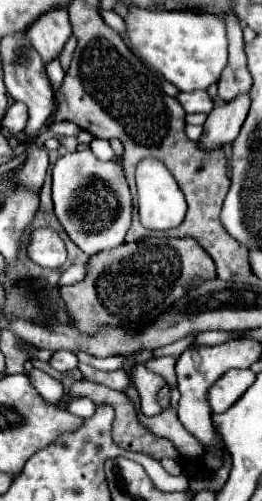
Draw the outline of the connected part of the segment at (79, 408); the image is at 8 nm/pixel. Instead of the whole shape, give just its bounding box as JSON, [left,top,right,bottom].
[68,397,96,419]

